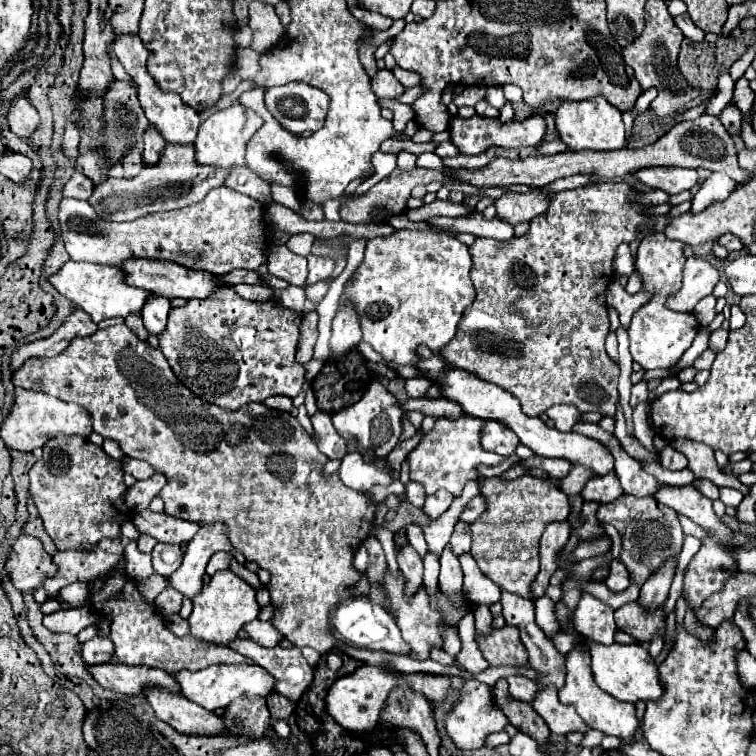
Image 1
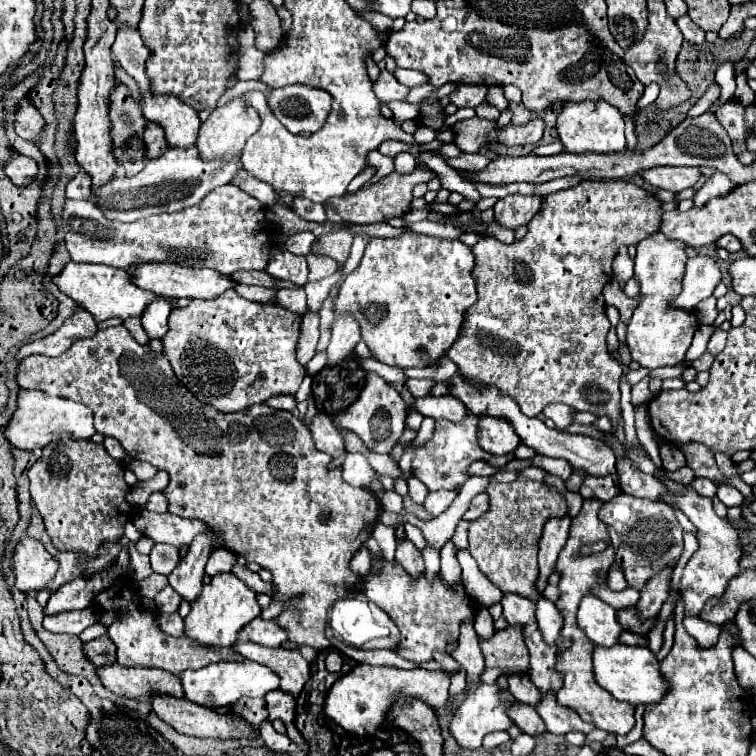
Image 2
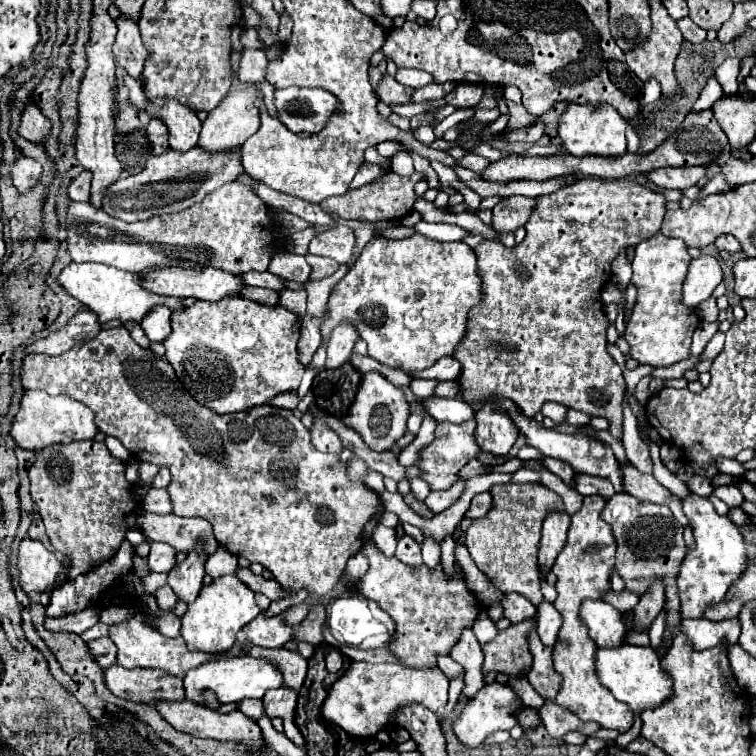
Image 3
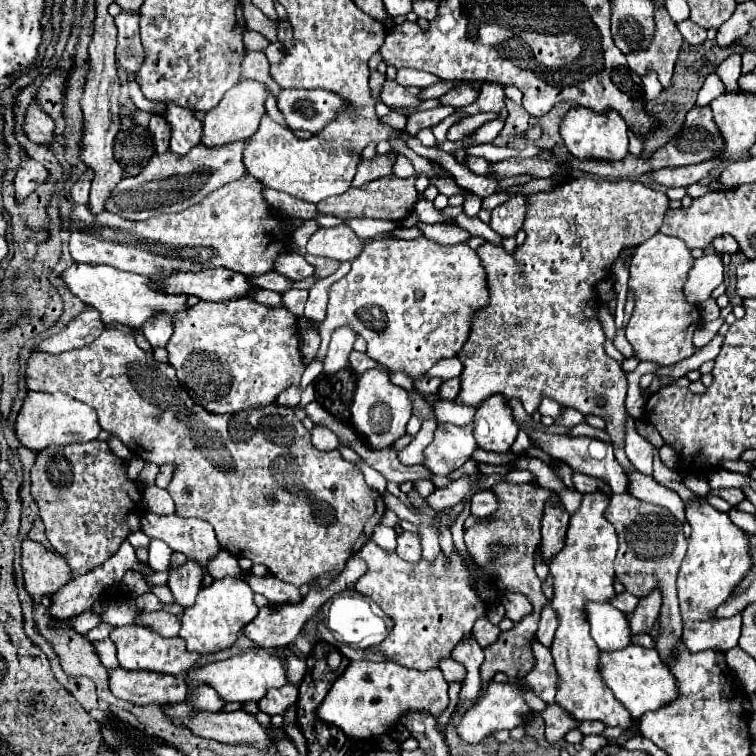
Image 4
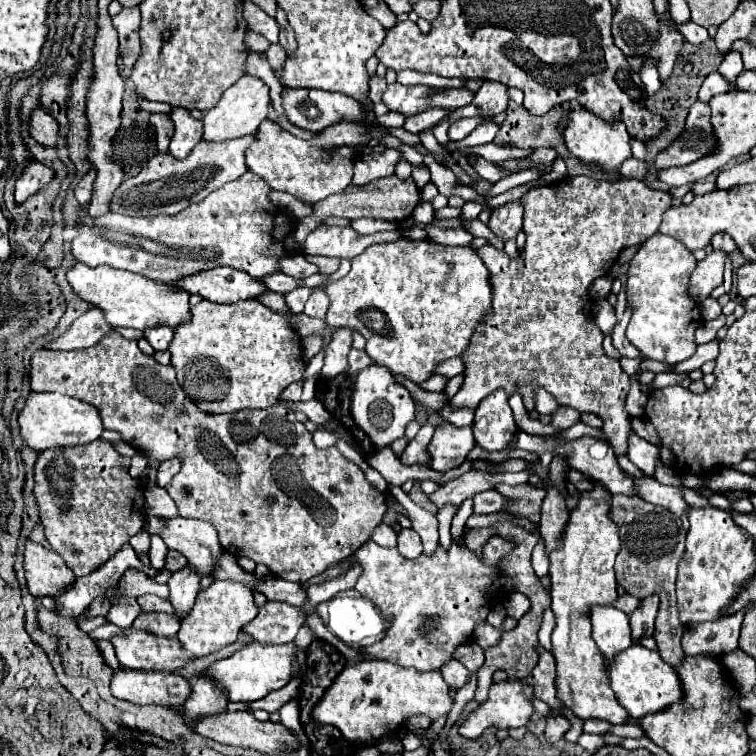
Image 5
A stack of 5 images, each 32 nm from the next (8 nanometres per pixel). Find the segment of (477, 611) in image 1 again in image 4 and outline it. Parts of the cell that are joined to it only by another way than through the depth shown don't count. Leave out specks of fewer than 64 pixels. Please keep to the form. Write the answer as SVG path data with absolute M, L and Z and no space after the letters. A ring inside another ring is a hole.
M482 616L480 620L476 620L476 624L472 628L472 634L476 636L478 644L484 648L484 646L492 644L496 640L496 636L500 636L500 628L494 626L486 616Z

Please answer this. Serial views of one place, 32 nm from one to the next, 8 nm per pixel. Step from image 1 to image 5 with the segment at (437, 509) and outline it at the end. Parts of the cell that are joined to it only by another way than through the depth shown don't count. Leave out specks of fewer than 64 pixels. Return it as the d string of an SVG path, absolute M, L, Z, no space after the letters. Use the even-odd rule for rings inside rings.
M470 470L470 472L462 474L460 478L456 478L452 482L446 482L444 486L440 486L430 496L430 502L436 508L442 508L446 504L460 506L466 498L476 496L476 492L494 488L500 482L516 486L516 484L526 484L528 478L530 478L530 474L526 470L524 472L504 472L504 474L488 474L488 472L482 472L482 470Z

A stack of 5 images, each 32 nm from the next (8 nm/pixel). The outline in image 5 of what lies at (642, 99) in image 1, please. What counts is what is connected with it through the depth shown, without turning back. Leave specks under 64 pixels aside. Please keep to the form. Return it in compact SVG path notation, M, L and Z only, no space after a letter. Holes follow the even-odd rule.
M648 60L640 72L642 76L642 82L646 86L646 94L648 96L654 96L658 90L660 90L660 78L658 78L658 70L656 70L656 62L654 60Z

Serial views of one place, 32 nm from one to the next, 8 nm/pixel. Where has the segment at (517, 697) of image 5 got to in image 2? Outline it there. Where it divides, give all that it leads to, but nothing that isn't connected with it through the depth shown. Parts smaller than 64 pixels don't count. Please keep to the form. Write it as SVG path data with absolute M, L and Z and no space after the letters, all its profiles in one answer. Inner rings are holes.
M480 684L476 690L464 690L464 702L460 704L460 708L456 710L456 714L452 716L448 728L450 728L450 734L454 736L454 740L458 742L458 746L462 748L480 748L482 746L482 740L486 734L490 732L496 732L496 730L508 730L512 726L512 720L508 718L506 714L506 708L508 704L514 704L514 696L504 690L500 692L496 688L496 684Z

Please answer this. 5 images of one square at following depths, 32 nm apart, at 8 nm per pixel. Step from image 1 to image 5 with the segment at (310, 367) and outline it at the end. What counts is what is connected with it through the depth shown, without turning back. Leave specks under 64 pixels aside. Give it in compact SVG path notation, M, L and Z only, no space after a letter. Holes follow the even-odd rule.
M428 238L424 240L396 240L368 246L352 260L352 270L326 286L330 306L326 314L322 350L330 343L330 331L338 326L358 330L366 338L366 354L392 374L402 374L420 384L430 378L436 364L446 358L460 356L468 346L472 332L480 326L484 312L492 302L492 288L488 270L484 268L476 250L466 246L442 246Z

